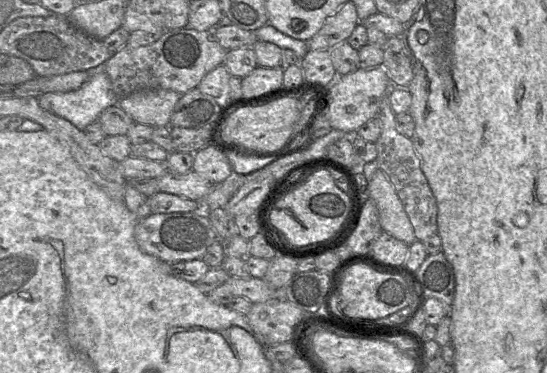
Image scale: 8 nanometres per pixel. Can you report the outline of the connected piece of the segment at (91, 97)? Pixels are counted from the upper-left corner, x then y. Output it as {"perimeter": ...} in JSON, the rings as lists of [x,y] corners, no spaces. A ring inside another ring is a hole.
{"perimeter":[[[104,63],[86,71],[90,77],[77,90],[39,97],[50,102],[53,114],[68,120],[80,131],[95,122],[104,109],[118,103]]]}

